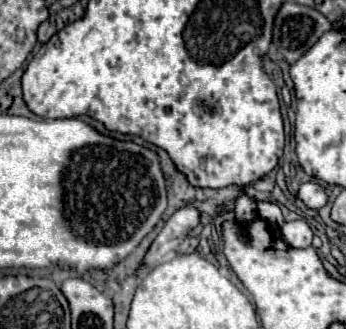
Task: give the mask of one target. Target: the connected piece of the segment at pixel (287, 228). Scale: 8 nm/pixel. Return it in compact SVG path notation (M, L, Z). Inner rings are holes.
M298 219L298 221L288 221L280 227L282 239L286 245L294 247L294 249L306 249L312 245L312 229L308 227L306 221Z

